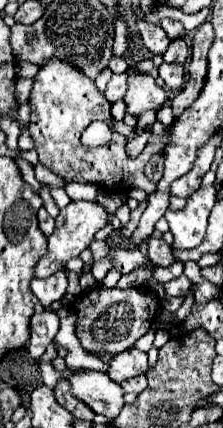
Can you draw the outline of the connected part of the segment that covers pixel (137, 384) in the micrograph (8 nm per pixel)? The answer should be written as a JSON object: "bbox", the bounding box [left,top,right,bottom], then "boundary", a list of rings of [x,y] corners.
{"bbox":[121,374,147,394],"boundary":[[[141,374],[141,376],[133,378],[133,380],[125,380],[125,382],[121,384],[121,388],[123,388],[125,392],[135,392],[135,394],[139,394],[145,386],[147,386],[147,378],[145,378],[145,374]]]}

